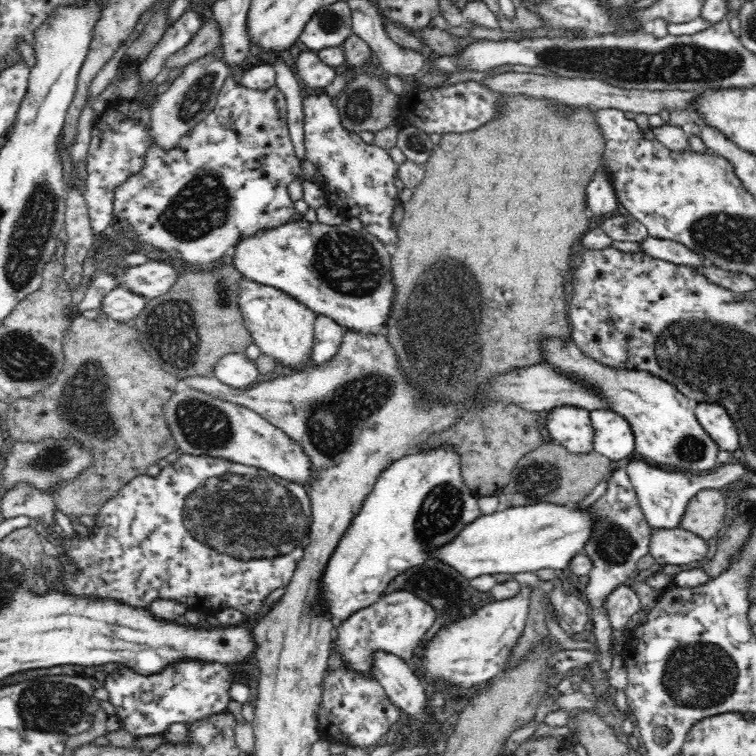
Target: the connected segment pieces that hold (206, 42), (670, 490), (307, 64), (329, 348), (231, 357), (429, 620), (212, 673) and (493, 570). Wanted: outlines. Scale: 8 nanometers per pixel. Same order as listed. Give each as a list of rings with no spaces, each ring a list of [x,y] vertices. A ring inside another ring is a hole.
[[[207,18],[204,20],[202,28],[196,32],[194,38],[192,38],[187,46],[176,52],[176,54],[172,54],[164,62],[163,68],[176,70],[176,68],[187,67],[200,58],[206,58],[219,46],[219,30],[215,20]]]
[[[630,461],[626,470],[629,481],[637,494],[640,507],[652,528],[678,528],[688,503],[698,492],[704,489],[720,489],[738,481],[745,471],[741,464],[721,464],[716,470],[704,476],[669,472],[666,469],[650,466],[646,462]]]
[[[296,51],[295,62],[295,74],[308,88],[324,92],[336,78],[334,67],[324,65],[312,51]]]
[[[318,316],[314,322],[314,348],[312,356],[314,364],[324,366],[334,360],[334,356],[340,352],[345,328],[338,326],[333,320],[325,316]]]
[[[243,353],[226,354],[215,364],[214,376],[222,382],[237,389],[248,389],[256,382],[259,372],[255,364],[246,359]]]
[[[398,590],[383,595],[372,606],[358,610],[348,620],[340,622],[336,626],[338,636],[335,641],[343,654],[343,662],[348,663],[353,670],[361,672],[361,675],[368,675],[372,679],[370,671],[372,652],[384,650],[394,655],[411,660],[411,652],[414,647],[424,638],[426,630],[434,624],[437,611],[428,603],[410,590]]]
[[[178,659],[167,664],[162,672],[150,676],[138,674],[124,663],[116,665],[106,678],[107,700],[114,706],[121,728],[134,737],[160,735],[170,723],[188,723],[226,711],[231,700],[230,686],[234,681],[224,663]]]
[[[530,504],[530,506],[516,506],[506,508],[504,512],[498,511],[494,516],[482,516],[472,526],[464,528],[464,531],[454,544],[448,544],[440,548],[440,558],[456,568],[466,578],[476,578],[482,574],[495,575],[496,573],[536,572],[540,568],[553,568],[564,575],[576,550],[583,548],[590,540],[592,534],[591,516],[587,510],[580,512],[577,505],[558,506],[557,504]]]

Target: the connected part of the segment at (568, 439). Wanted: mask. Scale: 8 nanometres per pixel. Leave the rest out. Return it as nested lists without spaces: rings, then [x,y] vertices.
[[[560,406],[546,414],[544,427],[559,446],[572,454],[592,452],[594,429],[590,412],[574,406]]]

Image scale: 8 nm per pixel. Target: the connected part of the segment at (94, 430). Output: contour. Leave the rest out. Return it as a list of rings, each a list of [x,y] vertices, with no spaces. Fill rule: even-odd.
[[[103,312],[96,320],[76,316],[67,329],[62,350],[63,369],[40,392],[9,404],[5,430],[12,442],[16,443],[72,438],[72,441],[78,442],[78,446],[85,448],[92,455],[92,464],[69,481],[56,483],[50,495],[57,508],[67,516],[93,515],[132,477],[146,474],[150,465],[177,450],[164,407],[176,394],[181,382],[159,368],[157,362],[142,348],[135,328],[128,327],[124,322],[116,322],[104,316]]]

